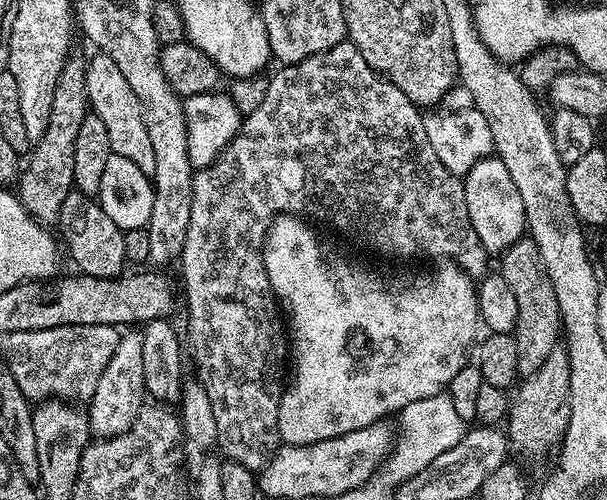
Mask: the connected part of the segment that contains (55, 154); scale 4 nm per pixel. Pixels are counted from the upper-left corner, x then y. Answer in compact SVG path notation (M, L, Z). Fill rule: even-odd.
M68 54L67 60L63 62L63 68L57 77L57 85L53 89L53 105L49 105L49 121L45 125L45 133L41 133L39 140L32 146L29 158L17 179L17 184L19 183L17 194L19 200L23 202L23 208L37 223L44 225L58 224L61 205L65 205L65 197L69 197L75 186L73 149L81 121L85 121L89 113L85 89L88 60L75 54Z

